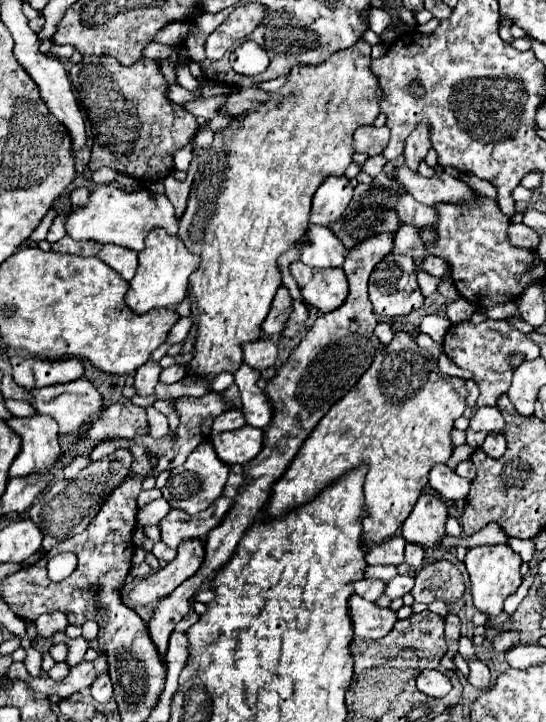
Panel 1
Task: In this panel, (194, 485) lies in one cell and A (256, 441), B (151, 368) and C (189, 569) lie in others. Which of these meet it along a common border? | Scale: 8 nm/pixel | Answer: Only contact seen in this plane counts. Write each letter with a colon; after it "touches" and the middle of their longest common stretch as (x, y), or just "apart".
A: touches (217, 455)
B: apart
C: apart

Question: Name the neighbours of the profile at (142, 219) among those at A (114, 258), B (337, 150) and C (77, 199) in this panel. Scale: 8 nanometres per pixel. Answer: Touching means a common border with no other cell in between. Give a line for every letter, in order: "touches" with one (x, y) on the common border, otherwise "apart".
A: touches (122, 246)
B: touches (177, 226)
C: touches (85, 205)

